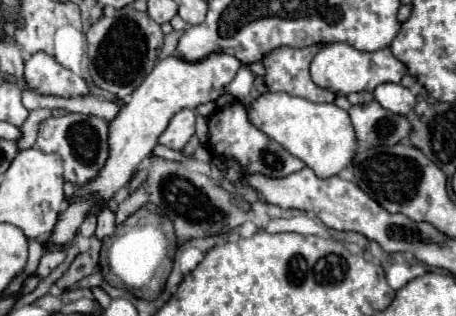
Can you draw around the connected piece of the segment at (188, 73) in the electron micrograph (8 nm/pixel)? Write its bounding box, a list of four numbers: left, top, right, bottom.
[46,53,242,249]

